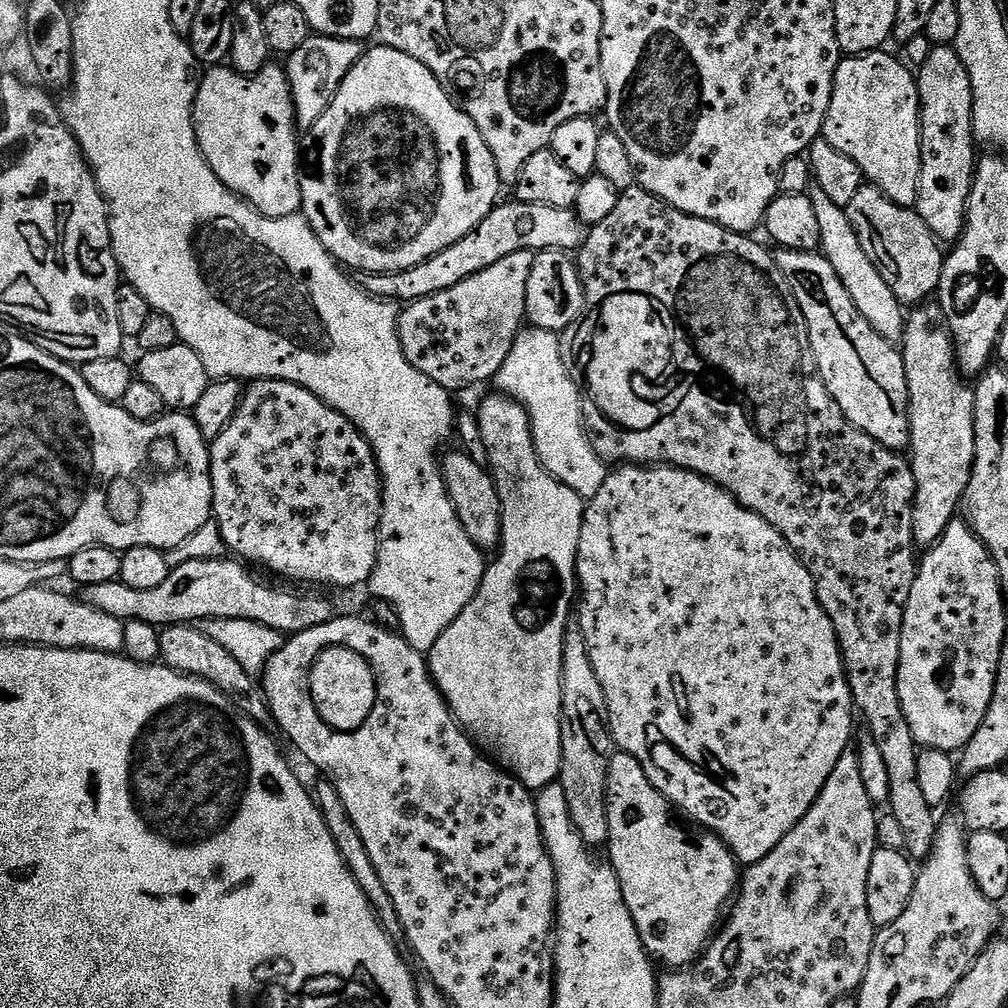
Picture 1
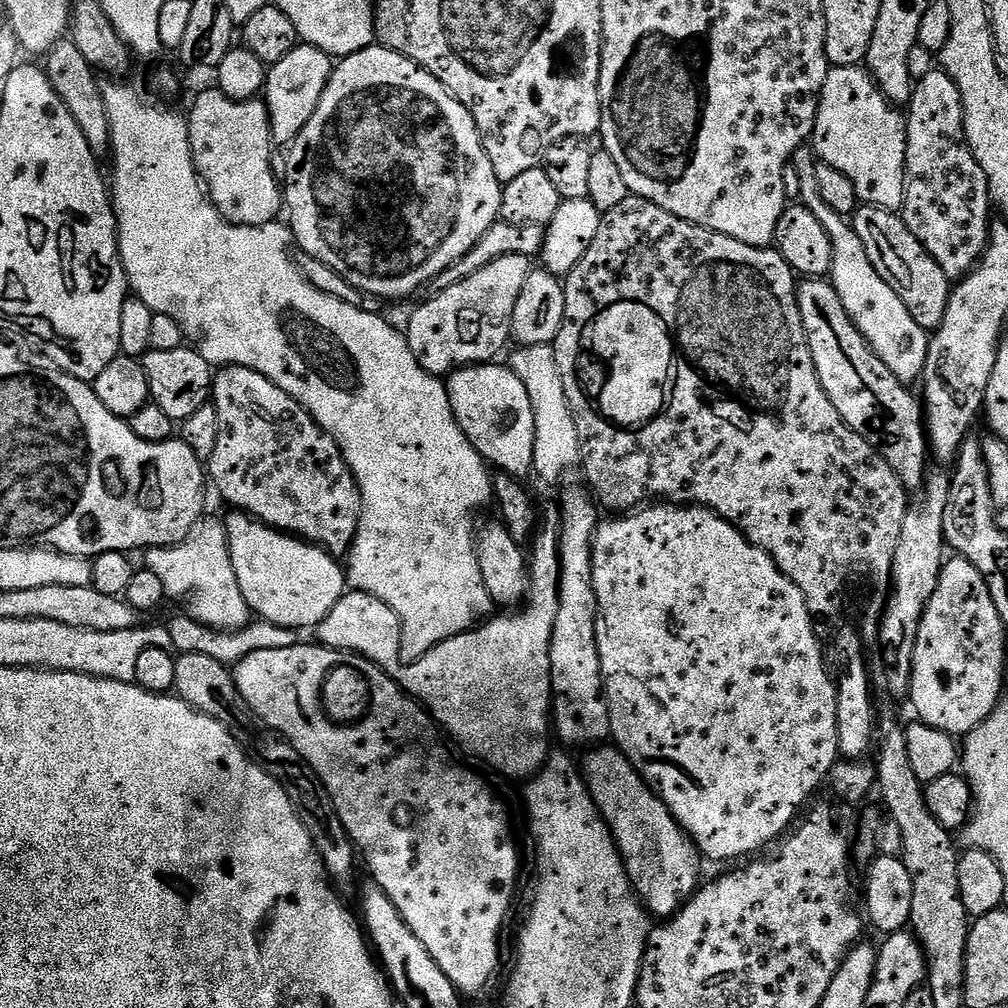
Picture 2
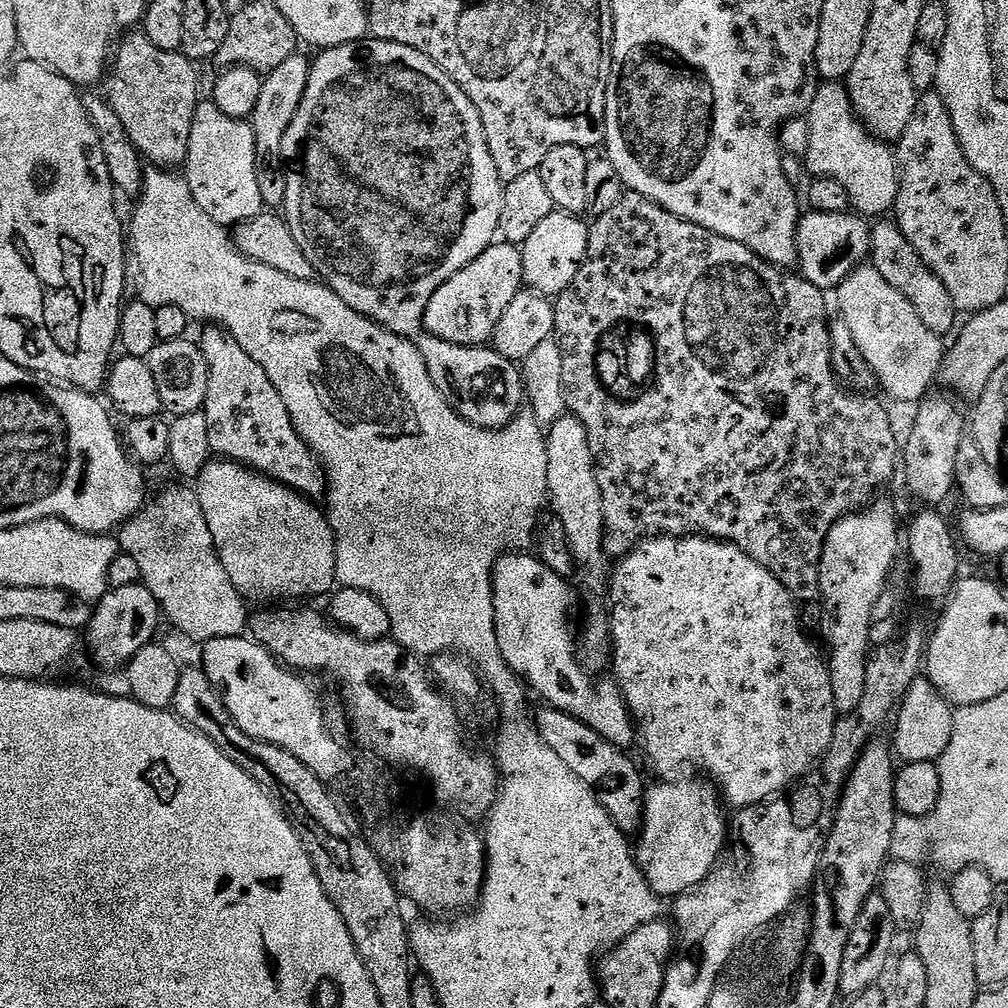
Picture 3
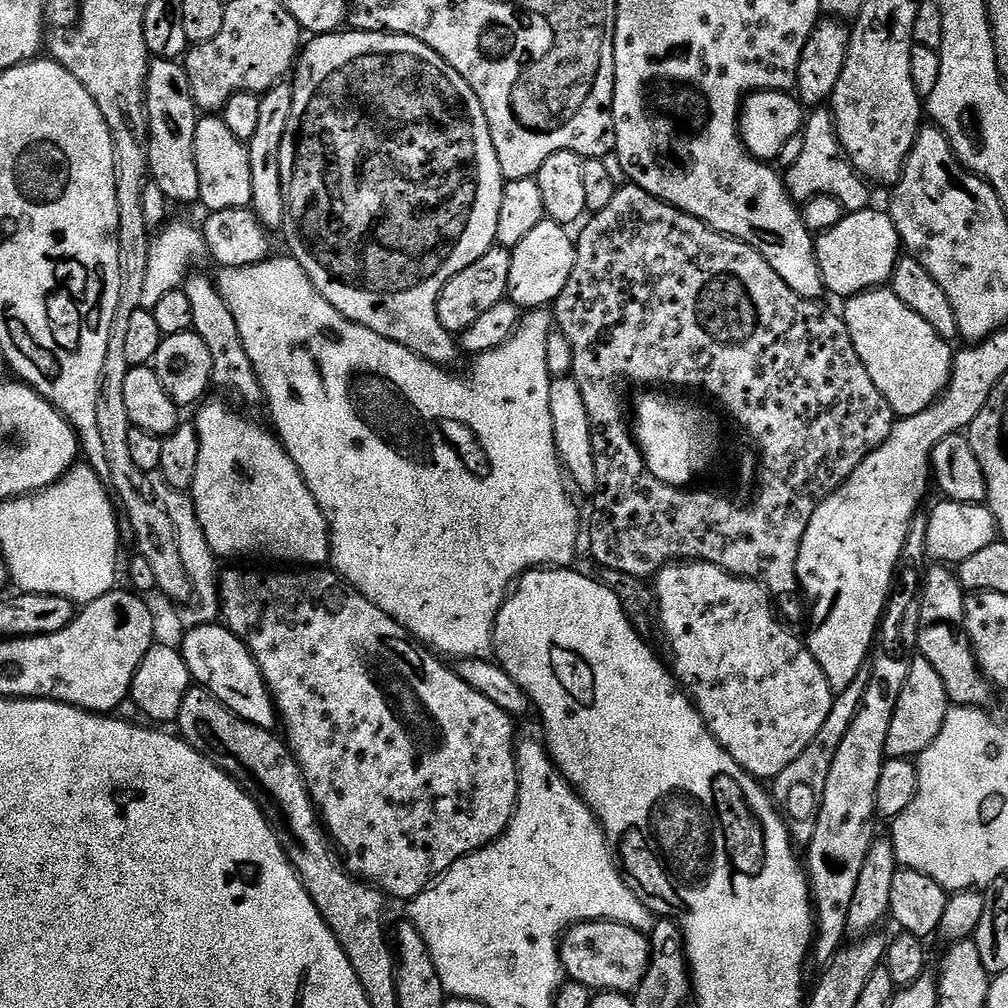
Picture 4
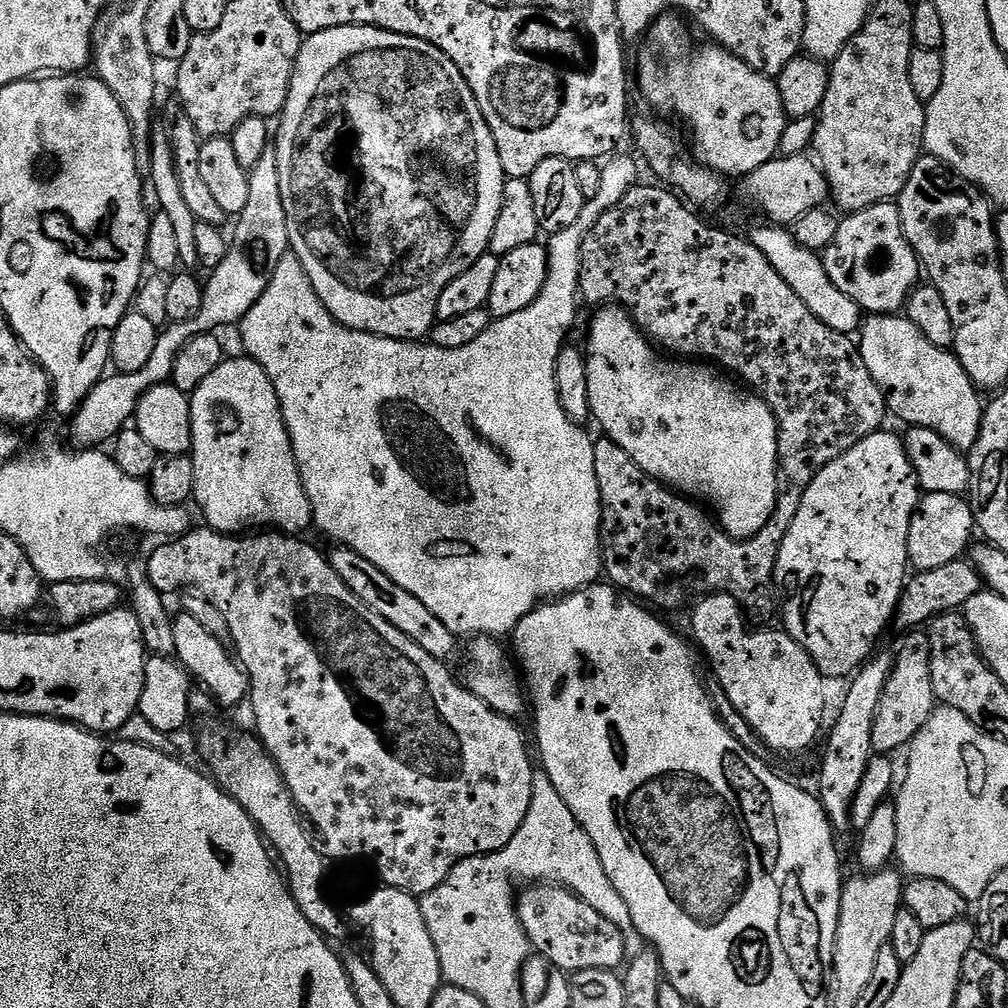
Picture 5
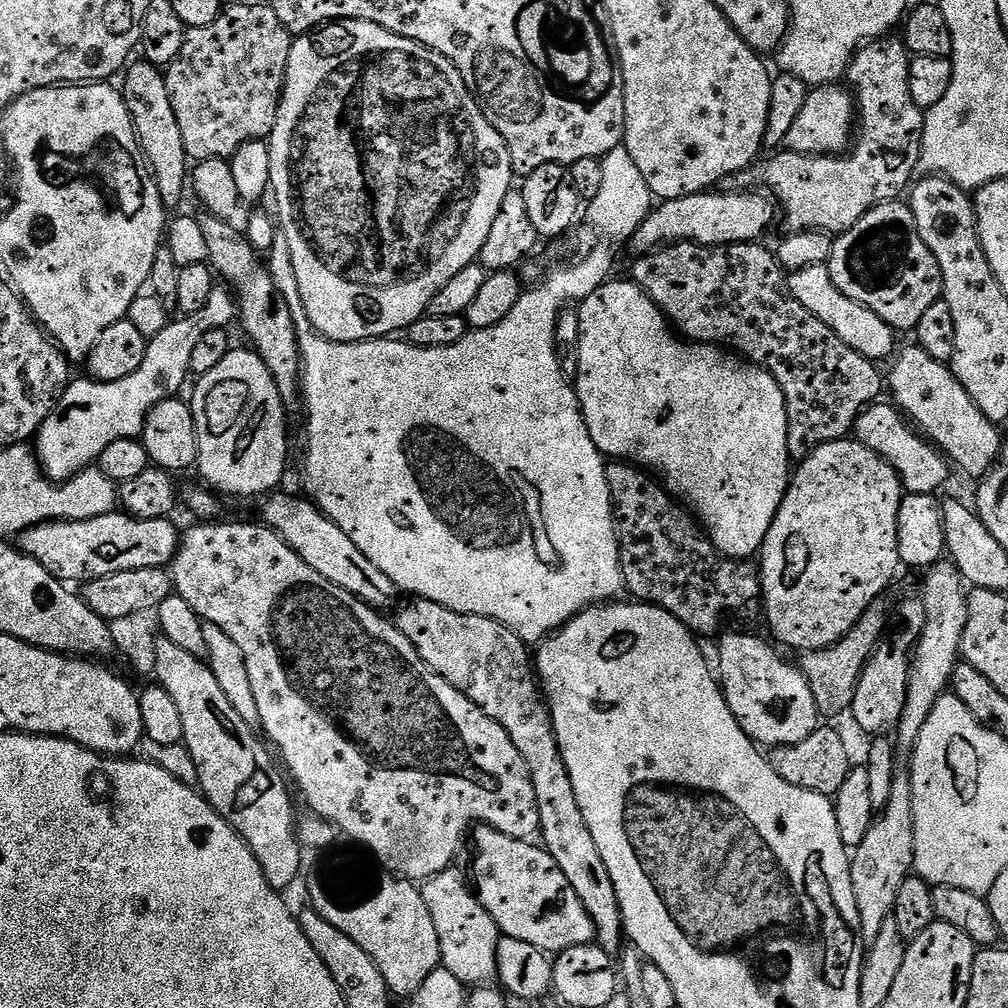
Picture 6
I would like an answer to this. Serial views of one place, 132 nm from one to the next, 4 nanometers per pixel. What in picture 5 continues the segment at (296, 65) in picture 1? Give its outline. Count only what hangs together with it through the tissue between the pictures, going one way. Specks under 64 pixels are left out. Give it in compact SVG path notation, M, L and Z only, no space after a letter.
M268 147L266 154L262 154L258 166L250 169L248 185L250 186L250 198L246 198L246 210L242 210L240 215L235 217L236 229L233 230L232 236L230 232L228 253L224 255L217 268L211 269L209 276L212 277L203 281L204 305L202 310L198 310L198 314L194 318L190 318L190 322L169 323L161 331L158 346L154 346L154 355L150 357L150 362L146 362L146 366L142 366L142 370L138 370L129 376L108 374L93 386L90 394L82 401L71 417L71 420L73 419L72 432L76 435L77 442L80 443L77 445L104 446L104 443L107 445L135 417L136 404L144 397L144 392L153 388L155 384L171 381L174 362L178 358L182 346L186 346L186 342L190 342L195 336L200 336L204 332L215 333L220 330L216 328L224 328L227 324L239 325L240 321L246 318L246 314L250 314L254 302L258 302L258 298L262 298L270 278L274 278L274 270L278 270L278 262L282 262L282 258L289 255L290 252L288 231L286 230L286 210L282 210L282 186L278 182L278 158L276 157L275 147Z

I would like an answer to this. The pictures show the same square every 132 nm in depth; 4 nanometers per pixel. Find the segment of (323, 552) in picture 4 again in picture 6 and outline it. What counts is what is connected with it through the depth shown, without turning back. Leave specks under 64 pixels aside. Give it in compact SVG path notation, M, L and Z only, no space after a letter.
M233 347L210 370L210 374L195 381L196 389L192 392L190 407L196 437L198 438L198 458L196 468L205 485L221 497L227 496L260 496L267 497L281 487L280 479L288 468L288 424L284 421L286 409L278 386L265 364L253 362L248 364L247 347Z

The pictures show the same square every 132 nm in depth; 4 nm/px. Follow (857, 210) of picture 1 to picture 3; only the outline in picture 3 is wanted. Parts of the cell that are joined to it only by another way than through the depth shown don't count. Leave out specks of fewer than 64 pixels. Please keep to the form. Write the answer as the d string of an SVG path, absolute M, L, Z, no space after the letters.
M884 218L873 223L871 230L871 267L876 268L878 274L882 274L882 278L886 278L886 282L890 282L890 286L894 286L894 290L898 290L898 294L902 294L902 298L910 302L910 306L914 306L914 314L922 318L926 330L941 338L951 337L957 327L958 313L946 286L942 286L942 278L938 278L938 274L934 274L934 270L930 270L930 266L926 266L922 258L918 258L918 250L914 250L914 246L906 242L906 234L902 234L900 227L891 219Z

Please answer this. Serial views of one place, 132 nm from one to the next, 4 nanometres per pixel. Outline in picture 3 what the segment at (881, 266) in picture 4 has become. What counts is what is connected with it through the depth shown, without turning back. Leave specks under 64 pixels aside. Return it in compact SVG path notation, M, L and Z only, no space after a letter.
M805 211L796 231L798 272L822 290L835 290L856 268L869 259L872 251L872 230L869 221L851 211L822 214Z

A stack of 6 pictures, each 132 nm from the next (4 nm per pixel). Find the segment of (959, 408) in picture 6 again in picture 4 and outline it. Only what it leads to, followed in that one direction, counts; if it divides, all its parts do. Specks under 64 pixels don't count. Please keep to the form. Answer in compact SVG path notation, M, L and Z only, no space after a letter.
M884 286L862 292L859 296L847 297L845 304L848 305L842 309L842 315L850 330L854 350L858 358L862 358L862 366L866 366L866 374L874 378L874 386L882 390L882 398L890 402L897 417L922 414L922 410L926 410L943 396L952 377L954 348L949 341L938 335L934 326L926 322L926 318L918 318L918 314L914 314L914 310L910 310L906 302L902 302L902 298L898 298Z

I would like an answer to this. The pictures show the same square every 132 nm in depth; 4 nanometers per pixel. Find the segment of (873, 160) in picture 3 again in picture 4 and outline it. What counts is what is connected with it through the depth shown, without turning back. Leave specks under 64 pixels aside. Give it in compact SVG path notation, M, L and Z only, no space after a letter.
M820 106L813 112L816 113L813 116L811 113L804 121L802 155L798 158L798 162L794 162L794 166L790 166L783 173L784 186L797 205L804 205L810 198L833 196L838 198L838 202L842 202L845 213L860 212L873 203L871 192L873 189L869 181L857 172L856 167L845 156L831 111L827 107Z

